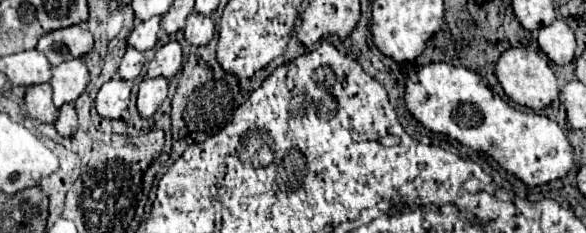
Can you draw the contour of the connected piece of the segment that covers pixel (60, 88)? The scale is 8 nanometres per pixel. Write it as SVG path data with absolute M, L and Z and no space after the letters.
M80 59L64 61L52 67L52 89L54 89L54 105L62 107L64 103L74 103L86 89L90 81L88 67Z

